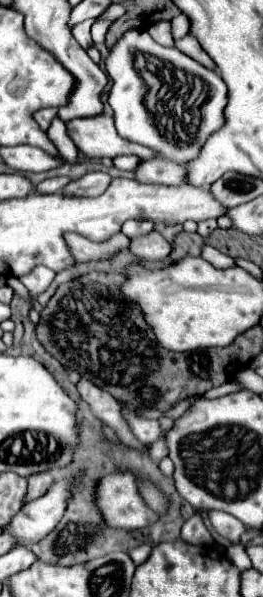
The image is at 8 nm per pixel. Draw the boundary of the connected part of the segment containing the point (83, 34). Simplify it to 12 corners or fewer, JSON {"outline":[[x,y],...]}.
{"outline":[[95,20],[73,26],[73,36],[83,48],[93,44],[91,26]]}

